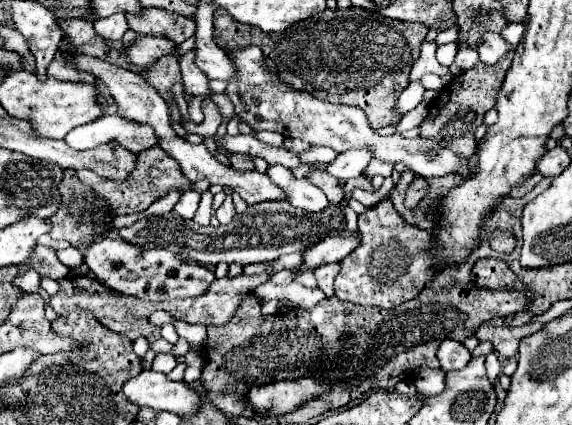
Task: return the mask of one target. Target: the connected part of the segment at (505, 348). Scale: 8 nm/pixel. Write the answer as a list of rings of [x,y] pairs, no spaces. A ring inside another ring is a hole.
[[[534,322],[534,324],[524,324],[524,326],[518,326],[518,328],[512,328],[512,326],[490,326],[490,324],[484,324],[476,330],[476,338],[480,342],[492,342],[494,350],[504,356],[504,358],[512,358],[516,352],[518,352],[518,342],[524,338],[524,336],[530,336],[538,330],[542,330],[544,324],[542,322]]]

